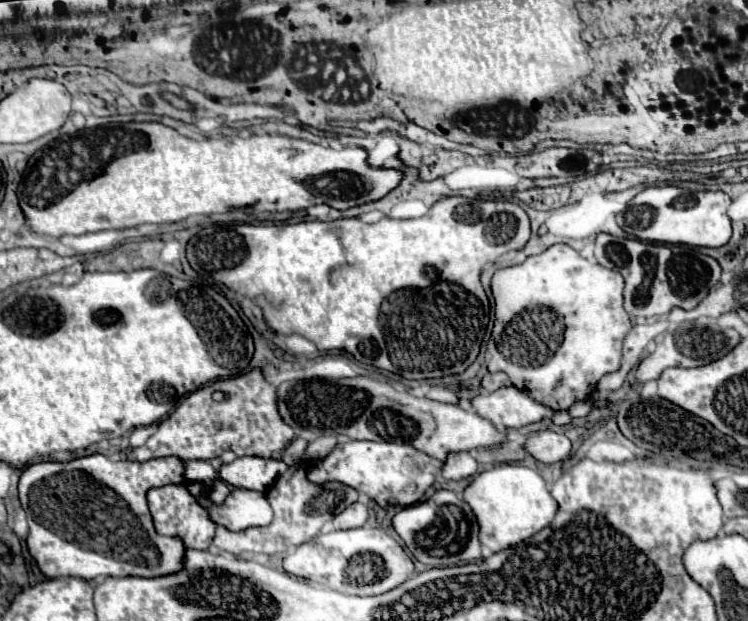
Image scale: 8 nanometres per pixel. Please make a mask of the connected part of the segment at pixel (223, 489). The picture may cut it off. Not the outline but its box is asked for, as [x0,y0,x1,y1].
[210,480,228,506]

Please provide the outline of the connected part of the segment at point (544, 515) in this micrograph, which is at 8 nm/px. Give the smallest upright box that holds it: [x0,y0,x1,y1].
[462,464,558,552]

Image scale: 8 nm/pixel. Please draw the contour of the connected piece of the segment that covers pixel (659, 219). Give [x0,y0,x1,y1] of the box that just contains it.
[618,186,732,248]

